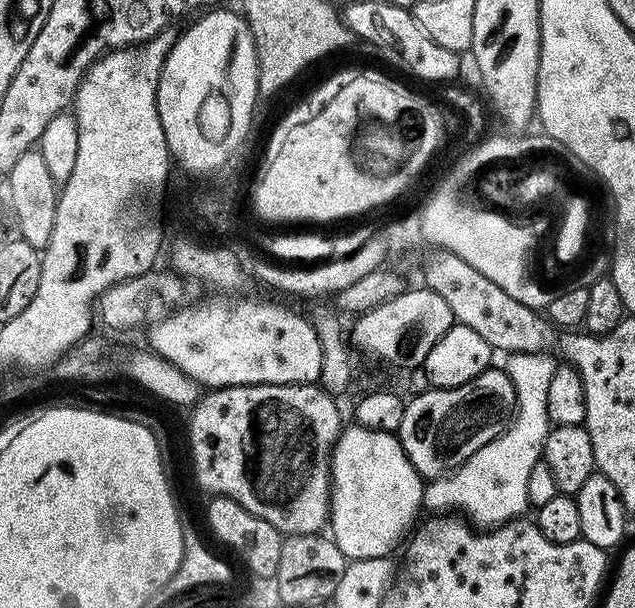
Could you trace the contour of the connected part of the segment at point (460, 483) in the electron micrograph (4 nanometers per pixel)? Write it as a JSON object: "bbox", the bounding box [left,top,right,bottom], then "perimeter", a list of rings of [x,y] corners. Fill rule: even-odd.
{"bbox":[423,352,558,529],"perimeter":[[[513,352],[507,357],[509,376],[524,376],[522,399],[501,436],[494,437],[482,450],[478,450],[466,463],[447,474],[437,475],[424,485],[423,507],[432,514],[463,514],[477,529],[495,528],[525,515],[530,505],[526,485],[530,470],[541,463],[544,443],[550,431],[546,414],[546,393],[550,391],[550,378],[558,375],[557,361],[542,352]]]}

